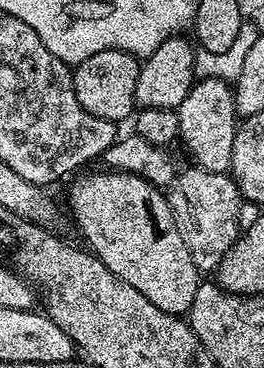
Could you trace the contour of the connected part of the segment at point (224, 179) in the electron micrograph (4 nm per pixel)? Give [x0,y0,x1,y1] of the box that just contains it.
[167,168,243,271]

